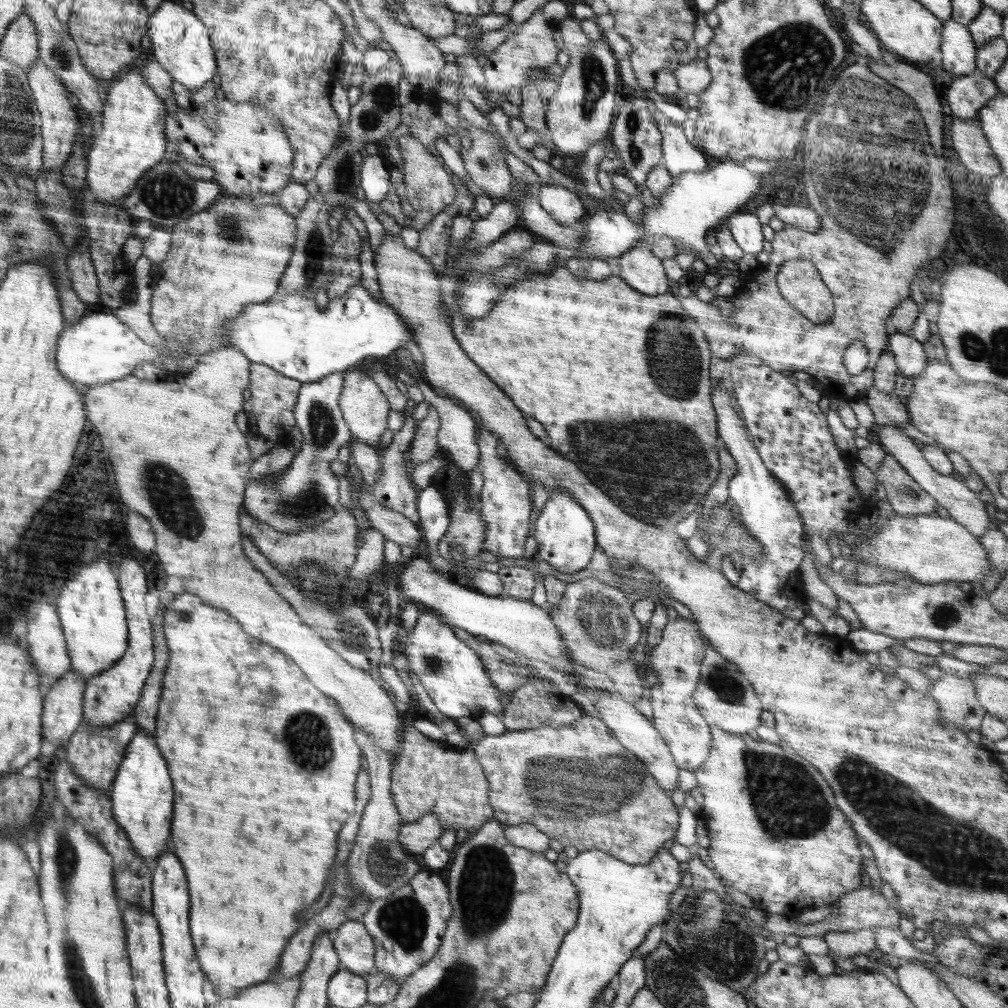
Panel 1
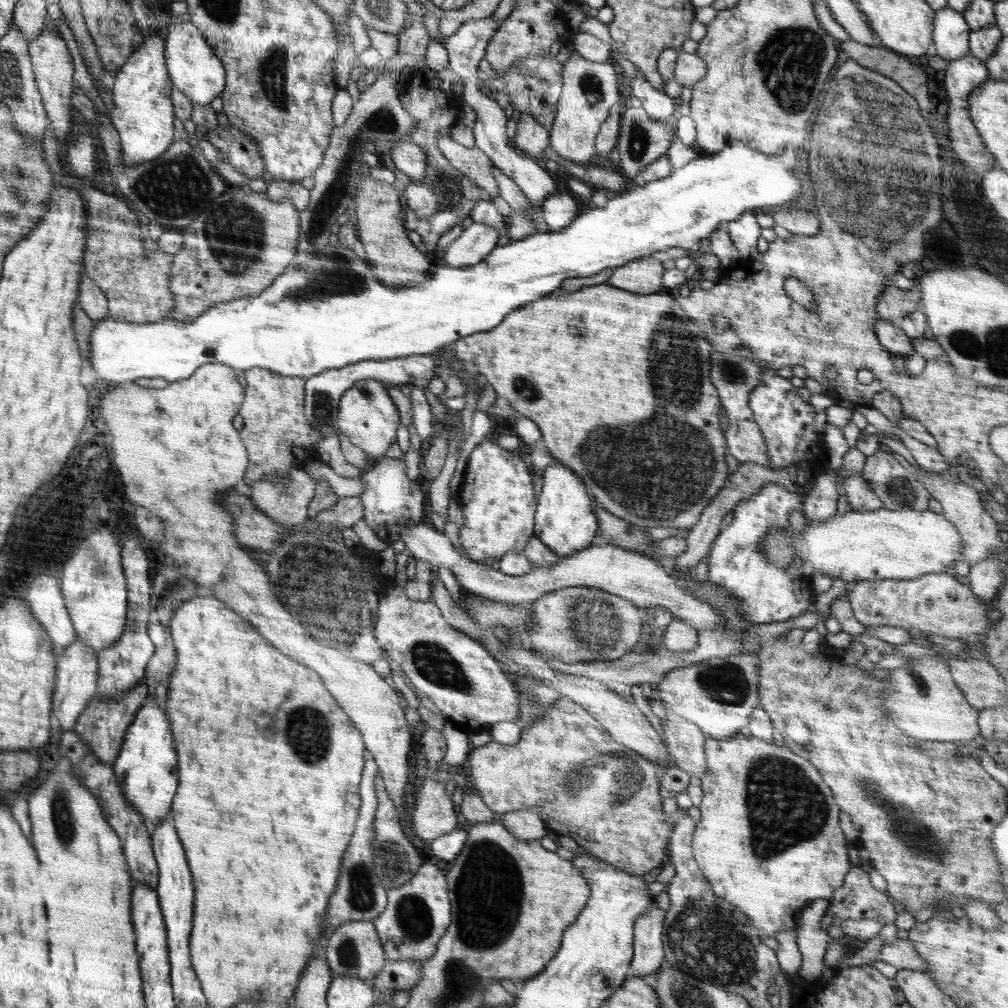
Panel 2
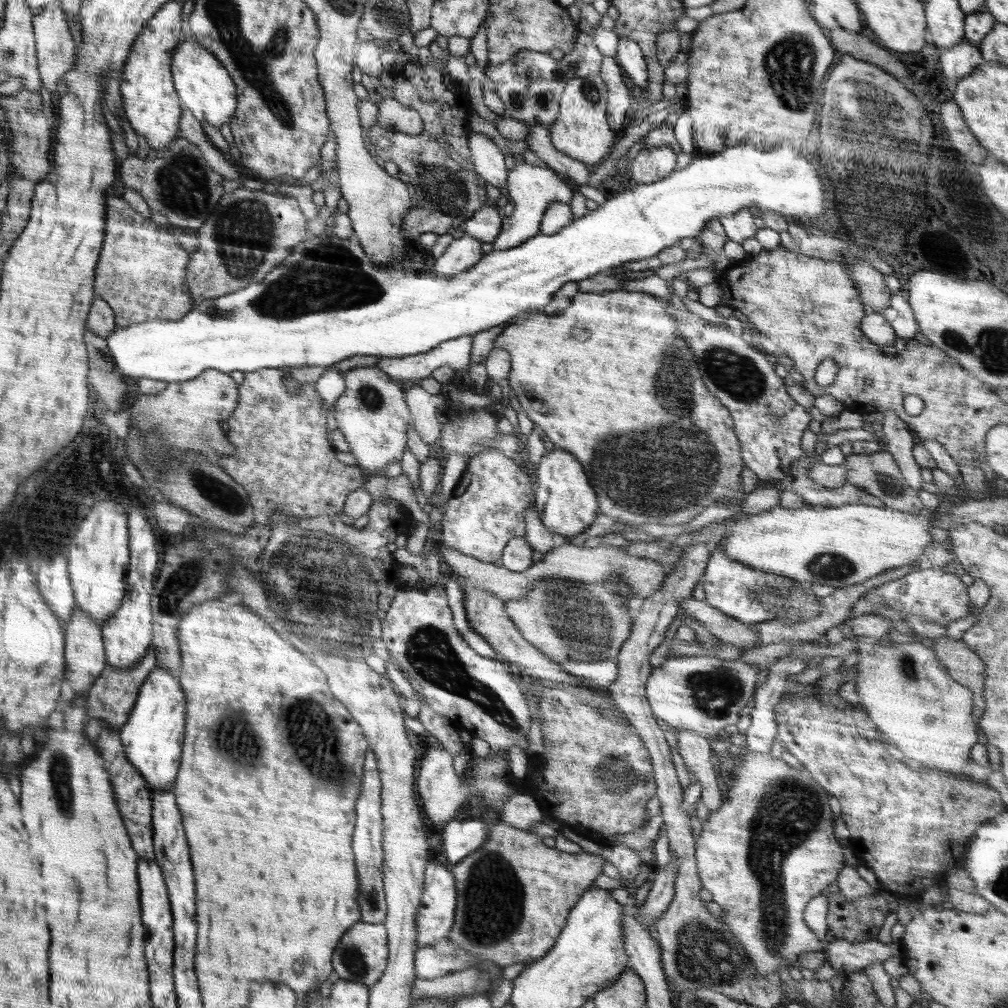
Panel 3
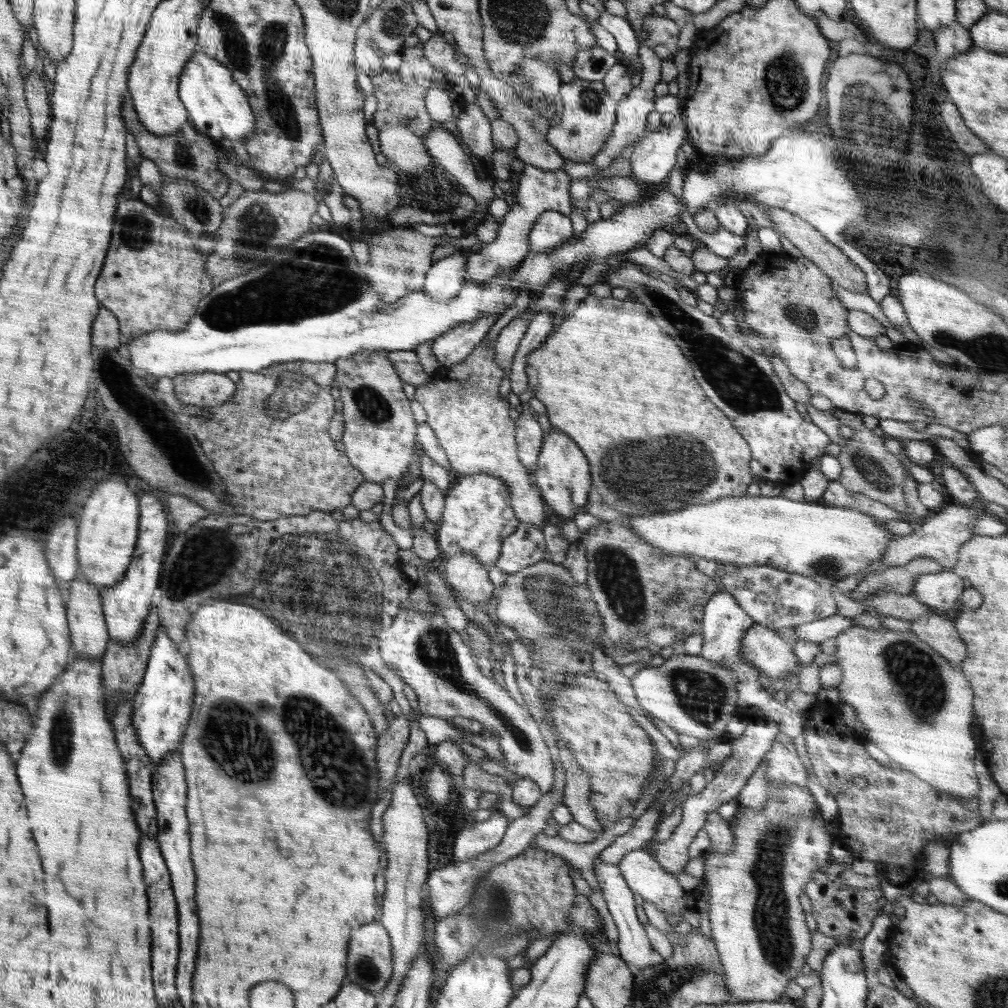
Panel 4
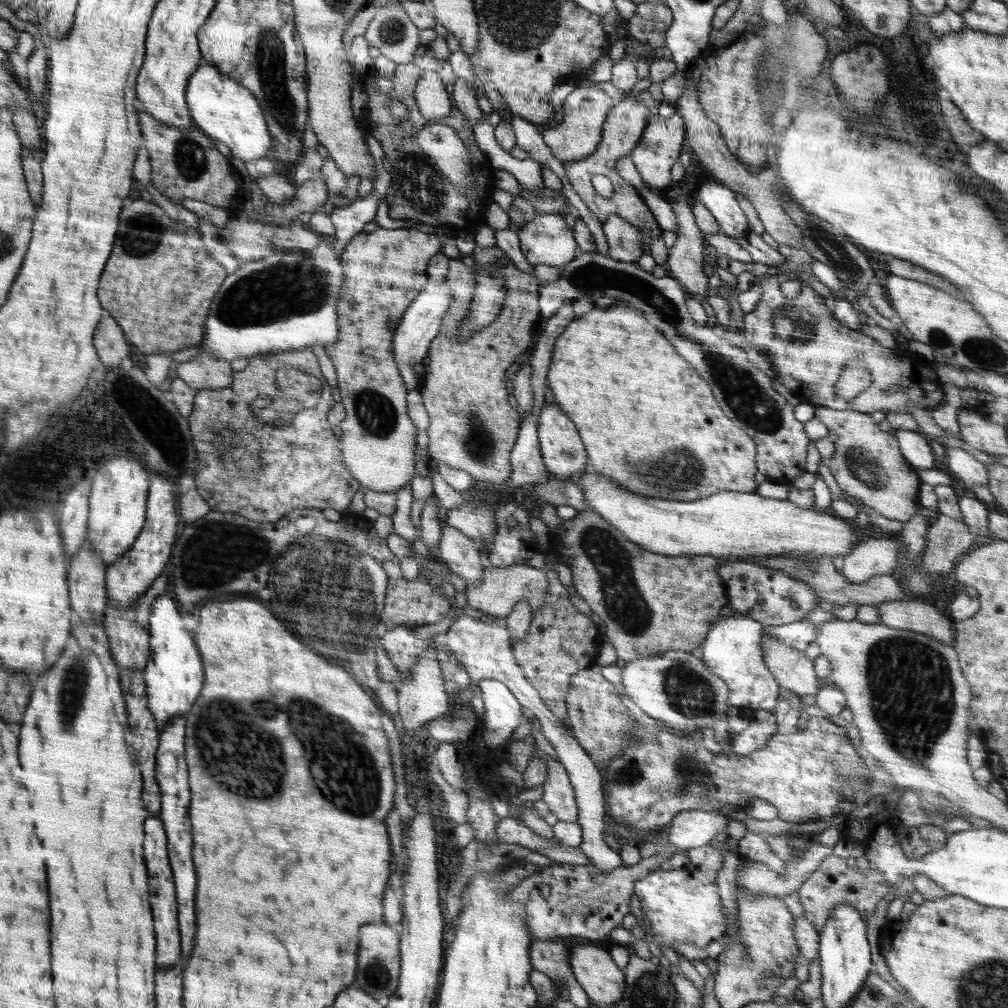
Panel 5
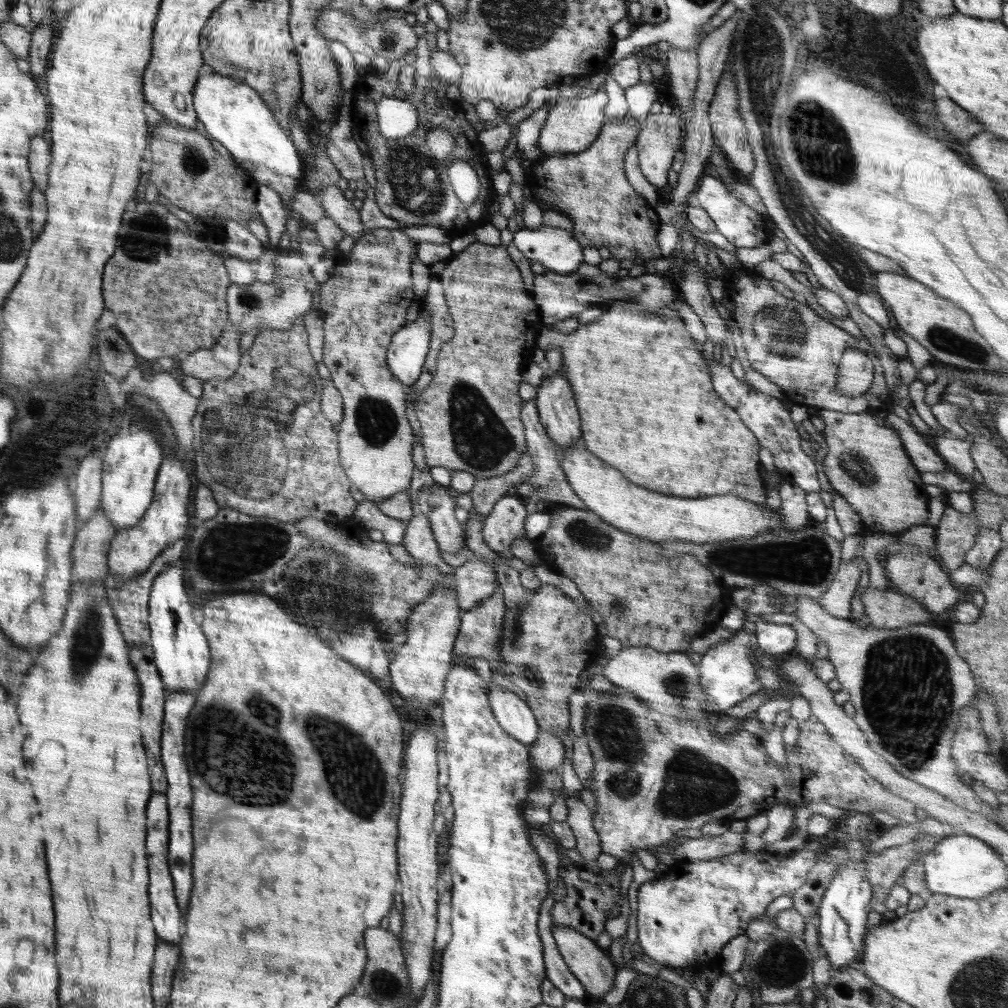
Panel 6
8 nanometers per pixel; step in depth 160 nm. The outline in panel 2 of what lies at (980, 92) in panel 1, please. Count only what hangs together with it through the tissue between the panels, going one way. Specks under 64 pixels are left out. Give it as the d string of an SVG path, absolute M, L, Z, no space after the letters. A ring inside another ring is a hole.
M969 52L958 59L950 59L945 75L945 88L950 97L968 100L971 92L982 86L989 78L985 63Z

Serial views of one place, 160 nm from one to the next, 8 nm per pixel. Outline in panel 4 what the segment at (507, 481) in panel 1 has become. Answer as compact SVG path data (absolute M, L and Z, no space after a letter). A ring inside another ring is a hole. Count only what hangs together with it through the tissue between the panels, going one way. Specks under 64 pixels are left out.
M487 472L460 475L444 495L442 518L436 527L436 539L441 552L447 556L469 552L485 566L494 566L501 555L502 542L520 523L513 511L507 484L500 477Z

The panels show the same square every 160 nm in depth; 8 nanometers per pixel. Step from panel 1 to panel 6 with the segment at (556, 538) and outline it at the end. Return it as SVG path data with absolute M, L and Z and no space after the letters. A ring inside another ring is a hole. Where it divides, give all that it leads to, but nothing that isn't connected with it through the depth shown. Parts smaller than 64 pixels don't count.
M563 370L554 377L544 377L534 400L540 424L561 452L580 441L580 420L574 394Z

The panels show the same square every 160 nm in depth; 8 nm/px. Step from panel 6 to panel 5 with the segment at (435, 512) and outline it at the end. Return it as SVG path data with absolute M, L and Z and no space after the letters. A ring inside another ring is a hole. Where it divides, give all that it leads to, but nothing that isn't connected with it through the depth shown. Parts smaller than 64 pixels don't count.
M441 523L442 534L436 553L466 584L480 584L484 564L475 542L458 529Z

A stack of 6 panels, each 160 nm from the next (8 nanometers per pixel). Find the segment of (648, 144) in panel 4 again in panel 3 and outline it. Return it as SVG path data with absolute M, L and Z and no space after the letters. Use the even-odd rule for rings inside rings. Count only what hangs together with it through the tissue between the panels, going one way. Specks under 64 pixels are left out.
M671 146L644 148L630 164L632 179L639 184L663 180L675 171L677 155Z

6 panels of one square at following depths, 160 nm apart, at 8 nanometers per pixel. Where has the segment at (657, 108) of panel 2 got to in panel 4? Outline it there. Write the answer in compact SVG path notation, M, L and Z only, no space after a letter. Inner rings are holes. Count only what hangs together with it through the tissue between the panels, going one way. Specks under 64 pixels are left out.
M605 10L600 14L598 22L614 35L620 61L634 62L639 57L639 38L625 17L614 16Z

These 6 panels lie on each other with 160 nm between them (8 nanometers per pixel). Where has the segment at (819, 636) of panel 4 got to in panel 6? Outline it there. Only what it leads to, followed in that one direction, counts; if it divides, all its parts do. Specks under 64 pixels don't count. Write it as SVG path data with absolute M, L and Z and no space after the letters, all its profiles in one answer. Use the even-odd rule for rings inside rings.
M758 619L756 626L756 646L762 654L778 655L792 652L797 644L794 627Z

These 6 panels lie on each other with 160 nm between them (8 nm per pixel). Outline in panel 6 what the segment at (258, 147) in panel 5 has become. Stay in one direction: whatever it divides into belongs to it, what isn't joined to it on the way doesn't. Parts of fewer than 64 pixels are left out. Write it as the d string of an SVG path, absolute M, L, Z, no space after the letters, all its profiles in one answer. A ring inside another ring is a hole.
M213 72L202 77L202 84L198 84L198 100L194 100L194 104L198 104L198 116L208 132L207 136L218 140L238 163L249 160L255 167L266 167L277 174L294 178L297 182L306 177L300 154L291 137L285 133L273 112L270 112L262 97L251 86Z

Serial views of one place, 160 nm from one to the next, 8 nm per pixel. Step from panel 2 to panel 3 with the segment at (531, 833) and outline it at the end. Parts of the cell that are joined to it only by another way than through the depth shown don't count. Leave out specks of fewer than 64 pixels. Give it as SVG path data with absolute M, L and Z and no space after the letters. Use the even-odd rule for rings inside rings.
M527 790L517 791L508 798L501 810L502 820L520 830L529 830L542 821L539 802Z

